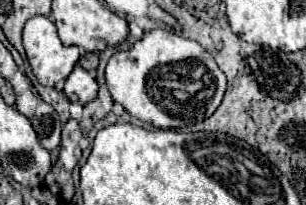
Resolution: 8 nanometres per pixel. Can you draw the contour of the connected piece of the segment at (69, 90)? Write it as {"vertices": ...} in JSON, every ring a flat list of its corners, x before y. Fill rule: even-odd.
{"vertices":[[77,64,73,68,73,72,67,76,63,92,67,94,67,98,71,102,87,104,87,102,91,102,97,96,97,82,95,82,95,78,85,68,81,68]]}

